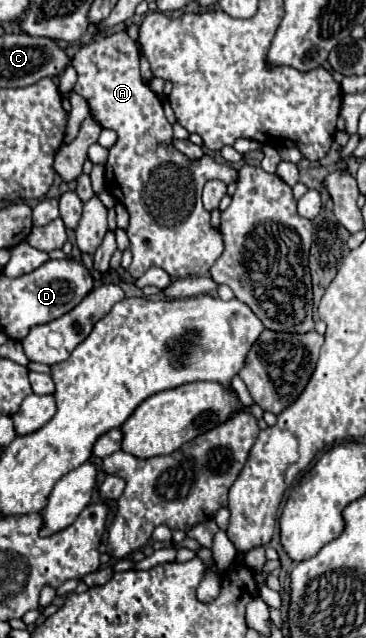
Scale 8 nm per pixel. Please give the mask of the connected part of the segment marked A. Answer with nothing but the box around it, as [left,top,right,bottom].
[72,31,238,279]

